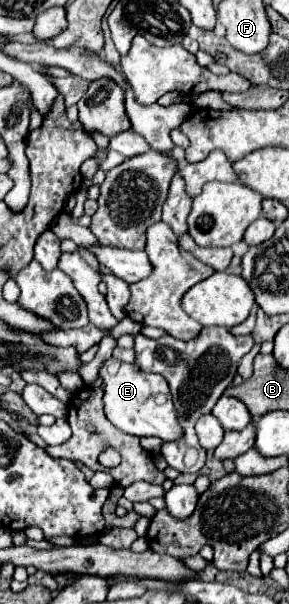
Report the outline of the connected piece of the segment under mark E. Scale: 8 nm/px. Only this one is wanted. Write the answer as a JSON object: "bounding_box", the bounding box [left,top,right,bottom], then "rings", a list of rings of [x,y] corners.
{"bounding_box":[100,358,182,442],"rings":[[[110,358],[100,368],[100,378],[104,380],[104,412],[116,428],[138,438],[156,436],[162,442],[180,440],[182,426],[178,424],[170,388],[162,376],[142,372],[136,364],[126,364]]]}

